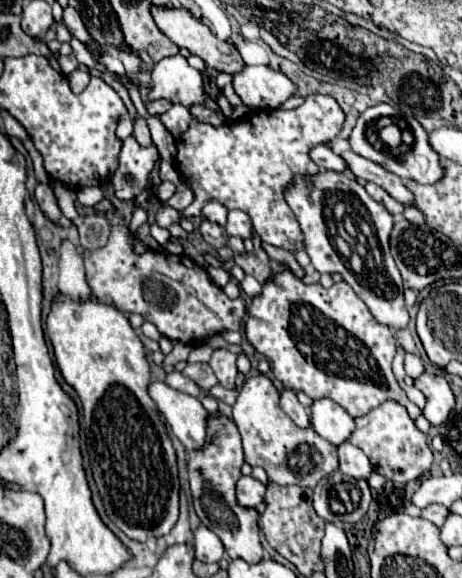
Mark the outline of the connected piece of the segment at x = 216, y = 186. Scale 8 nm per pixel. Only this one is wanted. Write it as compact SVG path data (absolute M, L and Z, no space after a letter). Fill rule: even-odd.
M309 95L305 103L297 109L263 109L263 111L249 111L245 121L239 123L225 123L219 127L191 121L187 133L181 135L177 141L177 167L185 181L189 183L195 199L189 207L181 211L181 217L199 217L201 209L207 201L219 201L227 209L241 209L253 219L253 227L263 243L287 249L291 253L303 249L303 233L299 223L285 201L287 187L293 185L295 175L315 175L319 167L311 161L309 151L319 143L329 143L343 127L345 113L341 111L339 103L327 95Z

